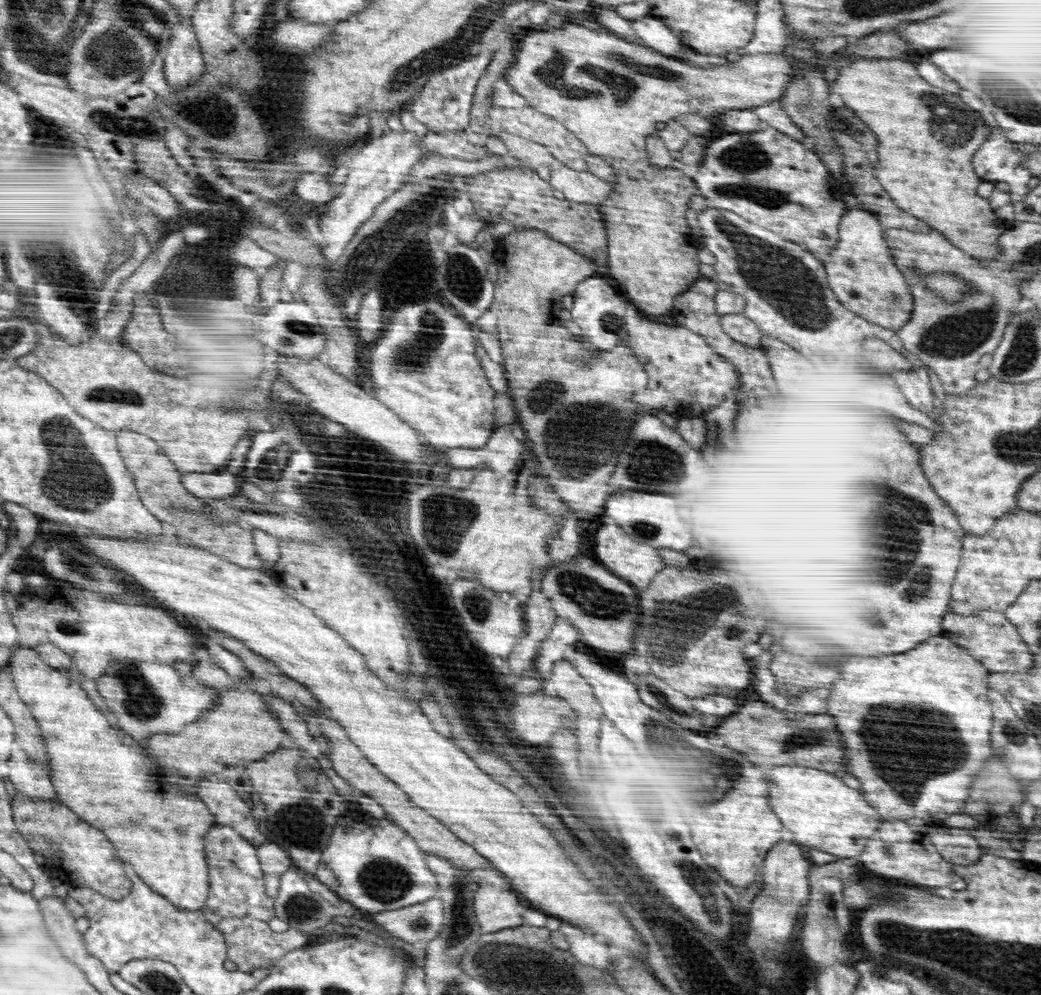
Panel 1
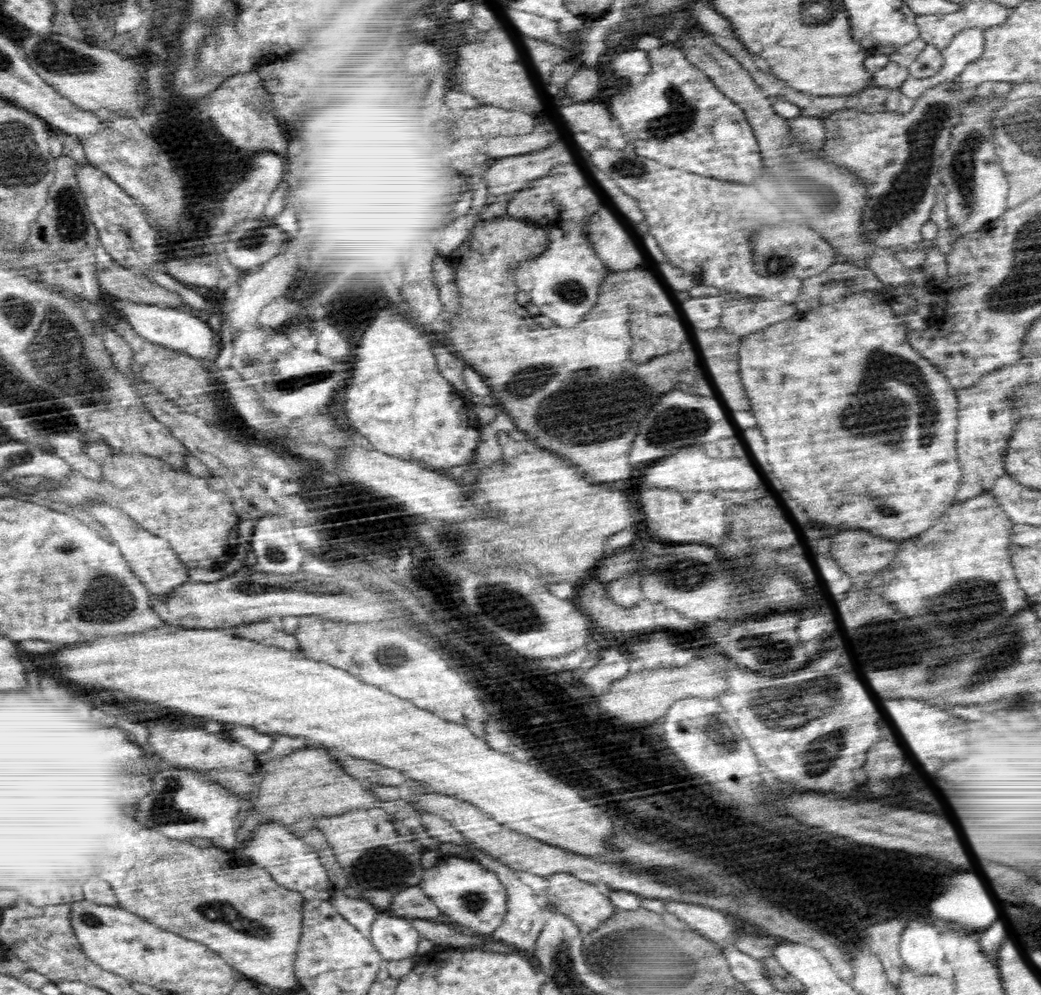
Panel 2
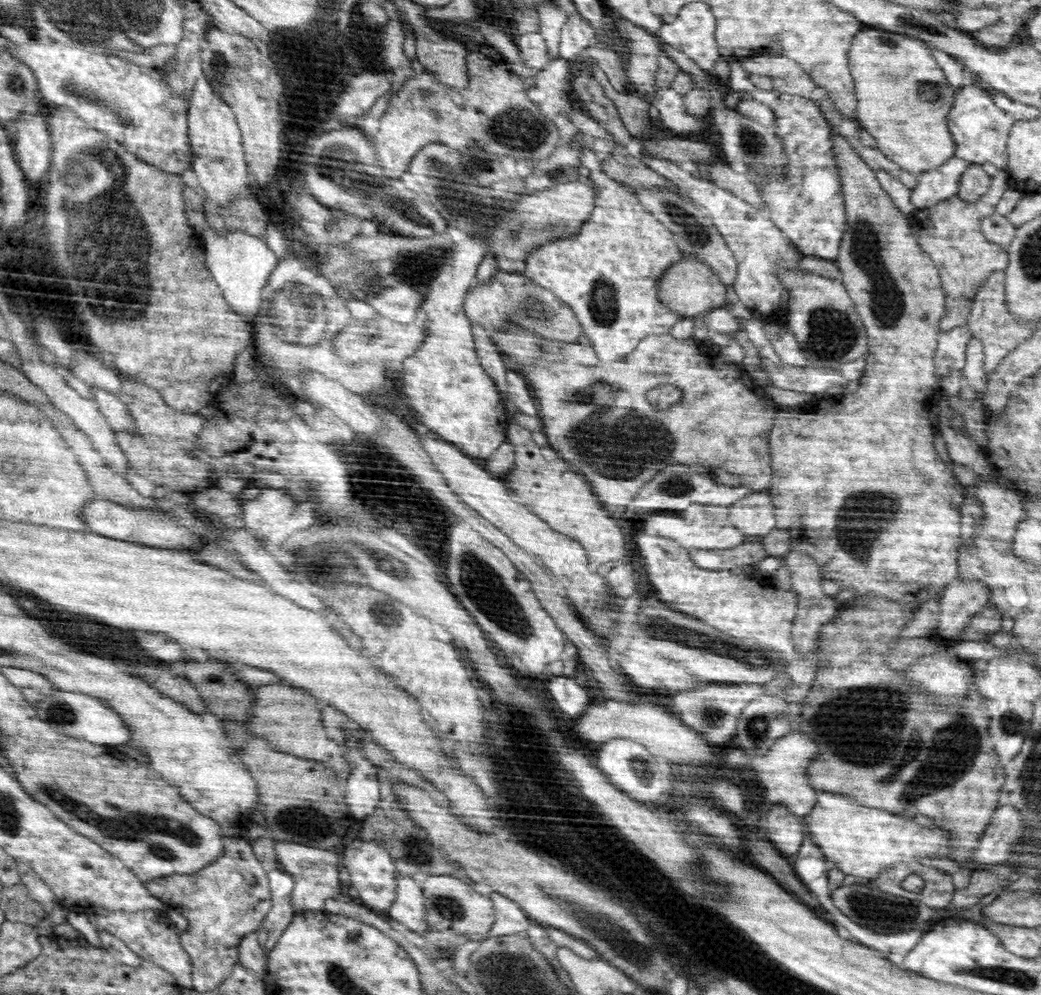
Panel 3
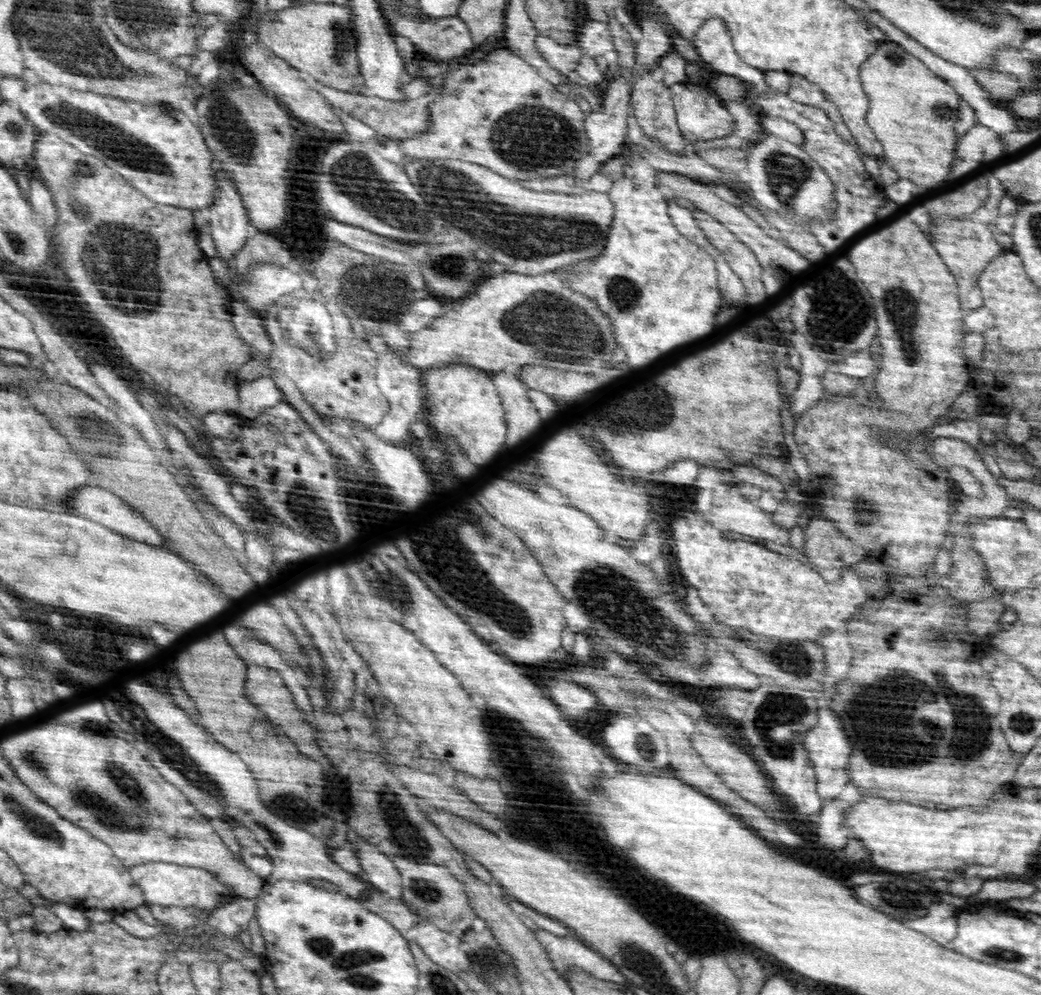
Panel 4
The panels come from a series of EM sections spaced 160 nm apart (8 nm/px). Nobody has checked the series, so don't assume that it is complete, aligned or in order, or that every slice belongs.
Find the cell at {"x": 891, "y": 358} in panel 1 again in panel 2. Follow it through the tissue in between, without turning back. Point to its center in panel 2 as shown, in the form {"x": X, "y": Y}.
{"x": 784, "y": 250}

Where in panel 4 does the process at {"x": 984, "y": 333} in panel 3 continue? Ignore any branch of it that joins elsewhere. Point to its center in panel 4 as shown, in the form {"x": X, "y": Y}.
{"x": 1026, "y": 318}

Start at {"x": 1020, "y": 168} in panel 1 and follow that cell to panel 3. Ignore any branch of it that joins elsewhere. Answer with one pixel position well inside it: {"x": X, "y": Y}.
{"x": 981, "y": 132}

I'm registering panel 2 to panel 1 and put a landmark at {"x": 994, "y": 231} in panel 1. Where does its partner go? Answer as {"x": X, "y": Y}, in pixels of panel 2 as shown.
{"x": 899, "y": 96}

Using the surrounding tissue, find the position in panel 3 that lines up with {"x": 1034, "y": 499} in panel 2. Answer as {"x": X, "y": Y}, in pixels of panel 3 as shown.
{"x": 1027, "y": 622}

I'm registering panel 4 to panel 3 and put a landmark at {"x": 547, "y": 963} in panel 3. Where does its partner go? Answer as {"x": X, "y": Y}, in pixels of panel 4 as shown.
{"x": 533, "y": 952}

